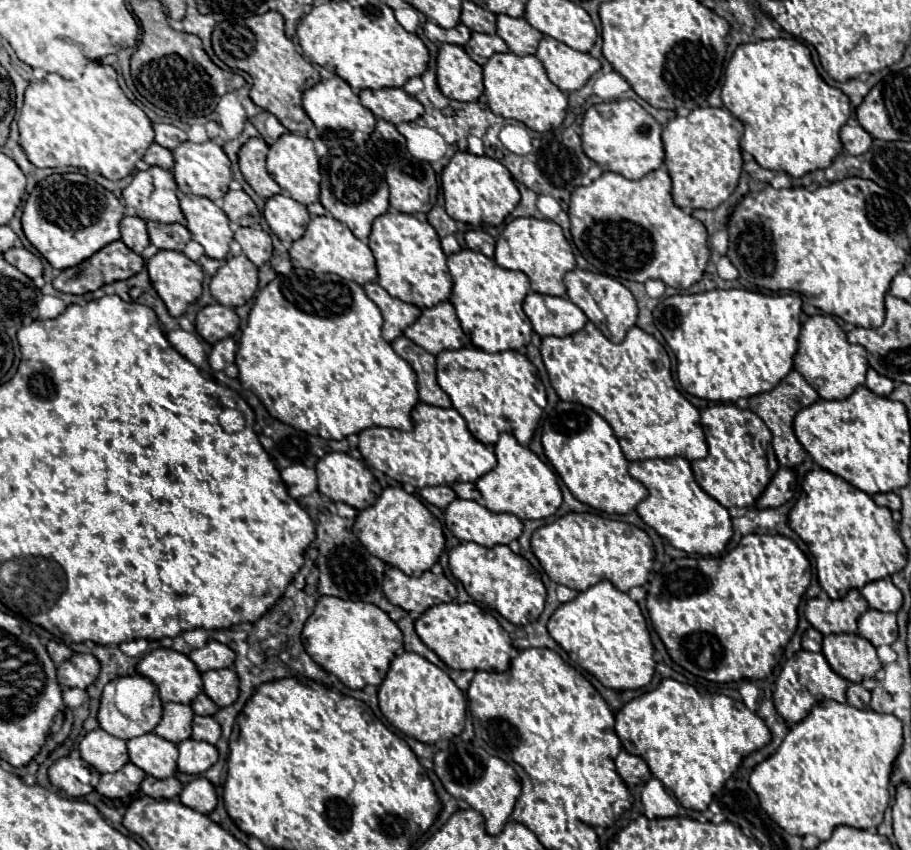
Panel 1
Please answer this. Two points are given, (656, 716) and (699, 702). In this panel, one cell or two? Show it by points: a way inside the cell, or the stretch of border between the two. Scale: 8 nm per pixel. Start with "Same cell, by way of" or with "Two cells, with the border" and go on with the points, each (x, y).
Same cell, by way of (682, 729), (701, 729), (712, 721)

